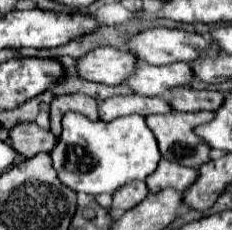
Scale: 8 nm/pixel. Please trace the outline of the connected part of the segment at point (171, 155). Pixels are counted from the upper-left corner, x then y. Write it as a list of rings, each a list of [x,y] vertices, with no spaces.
[[[173,111],[171,115],[149,115],[147,125],[157,137],[163,159],[199,169],[199,165],[211,161],[211,147],[201,141],[201,137],[195,133],[195,127],[201,123],[209,123],[213,117],[213,111]]]

